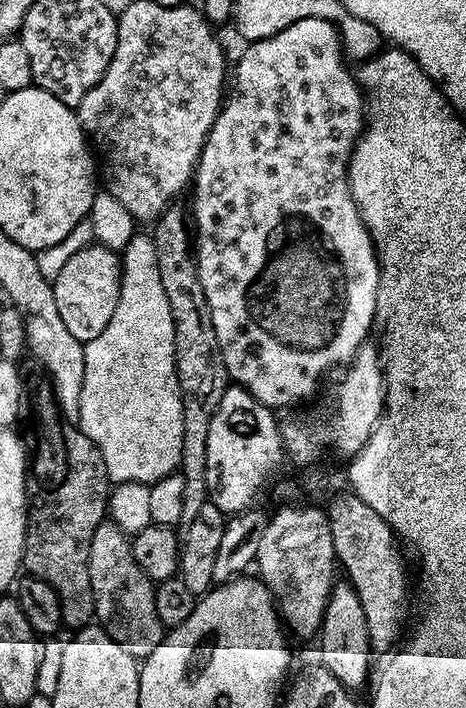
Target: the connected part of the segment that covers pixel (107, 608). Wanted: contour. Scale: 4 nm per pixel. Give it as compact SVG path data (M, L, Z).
M110 518L101 520L94 530L94 538L90 538L88 573L99 627L131 656L150 655L166 638L165 624L159 620L155 609L156 589L138 562L134 562L129 533L123 532Z

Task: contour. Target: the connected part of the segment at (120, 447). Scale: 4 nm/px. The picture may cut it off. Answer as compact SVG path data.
M142 232L135 234L127 243L121 253L121 283L118 306L102 334L98 338L87 341L84 344L84 361L86 362L86 372L82 382L82 402L80 403L79 427L98 446L102 458L106 462L109 481L131 482L134 484L152 485L155 480L160 480L163 476L171 475L179 465L182 454L183 438L183 406L180 401L179 382L176 377L175 368L175 342L174 342L174 322L171 318L170 303L167 301L166 292L162 289L161 275L158 271L158 258L155 239L151 235L144 235Z

